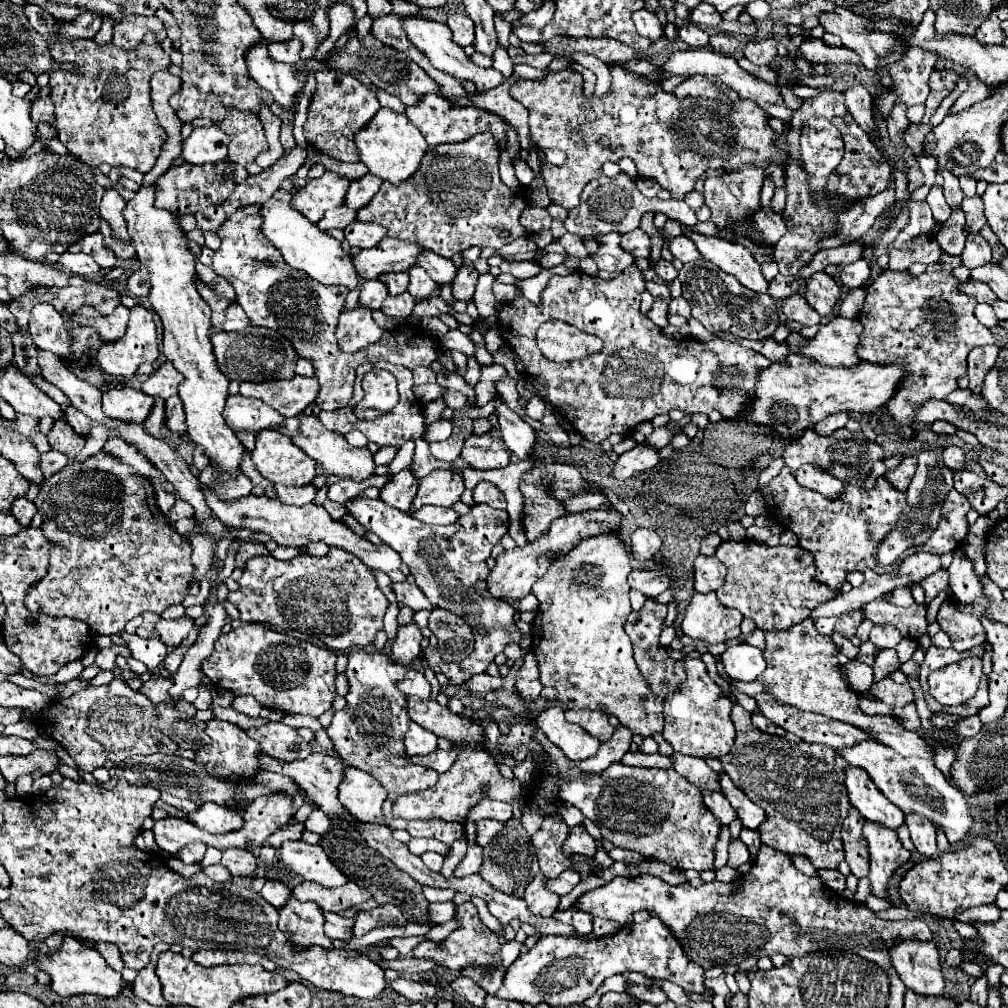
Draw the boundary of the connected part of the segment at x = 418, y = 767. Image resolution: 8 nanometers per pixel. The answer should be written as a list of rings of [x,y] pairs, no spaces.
[[[352,650],[348,656],[346,676],[350,682],[350,692],[346,694],[346,708],[334,714],[332,724],[326,728],[330,740],[334,742],[336,756],[346,766],[356,766],[376,778],[388,792],[384,802],[384,816],[390,816],[392,800],[410,790],[426,790],[438,782],[438,772],[422,764],[394,766],[388,758],[408,758],[404,750],[404,736],[408,732],[408,702],[406,696],[396,688],[404,678],[404,666],[392,666],[386,654]]]

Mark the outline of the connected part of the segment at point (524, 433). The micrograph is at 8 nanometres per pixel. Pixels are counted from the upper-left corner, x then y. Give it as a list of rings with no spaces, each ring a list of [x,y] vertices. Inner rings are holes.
[[[496,394],[494,400],[498,400],[496,416],[498,416],[498,424],[500,424],[498,430],[502,432],[504,444],[508,446],[508,450],[512,450],[518,458],[524,460],[532,450],[534,430],[514,410],[508,408],[508,404],[504,402],[504,398],[500,394]]]

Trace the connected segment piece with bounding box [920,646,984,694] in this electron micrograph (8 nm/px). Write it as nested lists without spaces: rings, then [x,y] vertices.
[[[930,646],[926,650],[926,658],[920,666],[920,684],[923,691],[926,694],[930,694],[929,686],[927,685],[927,678],[930,672],[942,668],[942,666],[948,666],[948,664],[954,664],[966,656],[982,656],[984,654],[984,648],[982,646],[976,646],[972,648],[970,652],[956,652],[954,648],[948,648],[948,650],[942,650],[942,648],[936,648],[936,646]]]

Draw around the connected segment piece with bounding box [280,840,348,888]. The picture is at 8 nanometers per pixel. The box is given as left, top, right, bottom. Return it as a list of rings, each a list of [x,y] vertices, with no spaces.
[[[286,840],[280,846],[282,864],[302,880],[318,882],[322,886],[342,886],[348,878],[328,860],[320,846],[312,846],[302,840]]]

